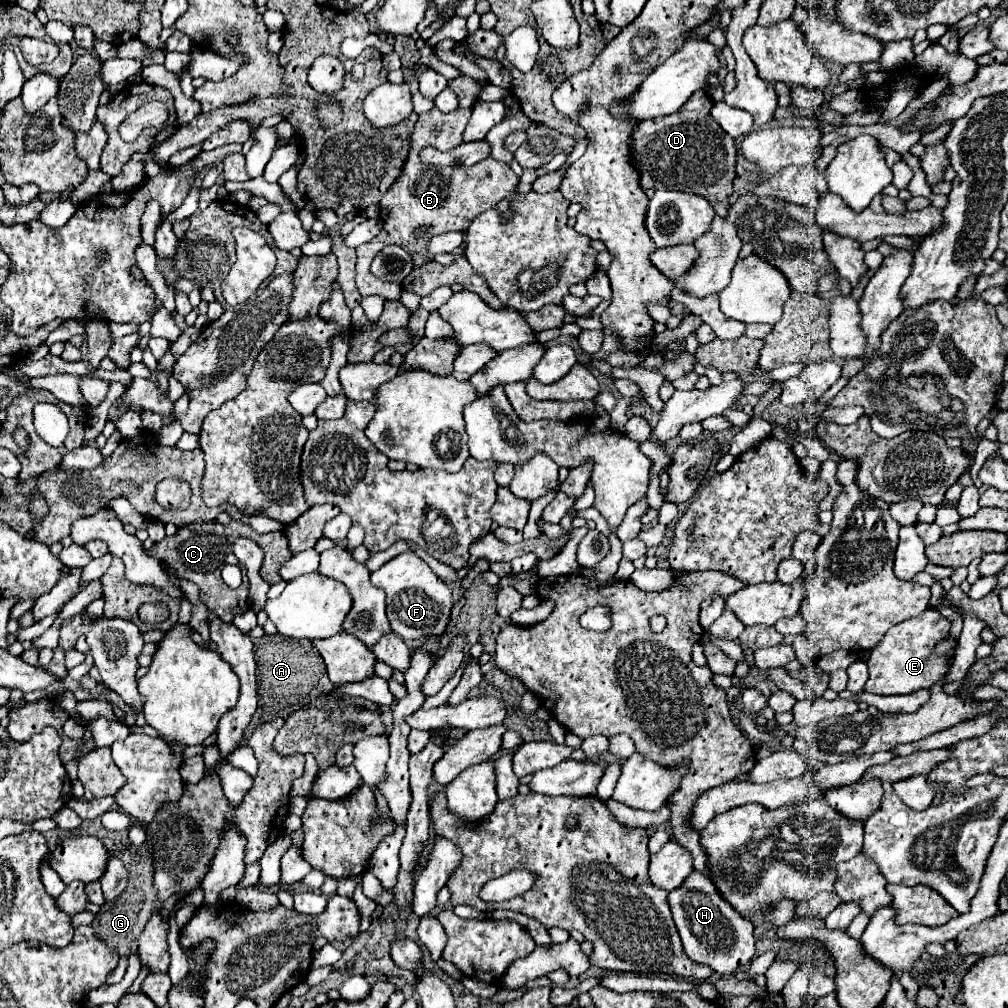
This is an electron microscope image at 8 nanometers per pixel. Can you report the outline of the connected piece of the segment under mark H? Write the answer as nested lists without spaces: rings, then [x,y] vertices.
[[[692,872],[692,876],[688,876],[688,880],[680,888],[676,888],[676,892],[670,892],[670,908],[684,944],[684,952],[690,960],[710,966],[720,976],[734,974],[736,970],[752,962],[756,952],[756,938],[752,934],[754,924],[738,916],[738,912],[726,900],[722,900],[720,892],[712,888],[708,876]]]

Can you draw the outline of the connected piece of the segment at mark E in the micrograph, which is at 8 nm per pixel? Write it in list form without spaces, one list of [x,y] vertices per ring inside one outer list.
[[[928,608],[920,616],[914,616],[910,620],[892,626],[878,642],[878,646],[870,652],[870,660],[868,660],[870,678],[866,682],[866,692],[884,694],[884,696],[912,694],[920,688],[930,688],[932,684],[942,682],[952,664],[954,650],[940,656],[934,652],[934,648],[940,640],[948,638],[948,632],[950,632],[950,620],[946,620],[938,610],[932,608]]]

